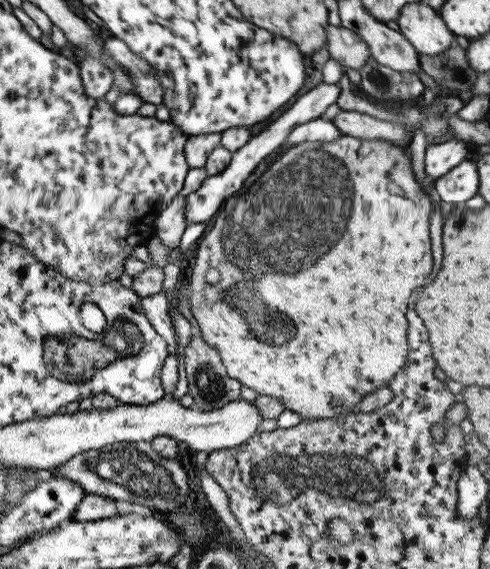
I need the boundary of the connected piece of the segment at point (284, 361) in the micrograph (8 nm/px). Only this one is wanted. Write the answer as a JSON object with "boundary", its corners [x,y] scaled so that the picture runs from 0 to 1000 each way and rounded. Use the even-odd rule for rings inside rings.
{"boundary":[[[694,236],[694,243],[678,250],[624,248],[600,257],[578,251],[555,264],[494,320],[494,330],[457,348],[453,362],[427,388],[424,408],[414,411],[402,432],[396,467],[388,478],[384,531],[388,548],[404,571],[404,583],[398,580],[398,585],[447,624],[463,661],[486,668],[492,678],[522,689],[522,694],[559,699],[582,721],[604,724],[616,740],[698,735],[722,724],[722,715],[751,692],[788,680],[831,636],[833,605],[824,548],[833,541],[837,513],[865,499],[886,464],[878,446],[873,394],[882,371],[880,351],[892,346],[884,339],[884,320],[876,323],[876,330],[878,336],[851,320],[831,260],[800,257],[788,246],[747,246]],[[478,464],[510,467],[502,475],[514,478],[514,485],[494,478],[498,471],[482,471]]]}

